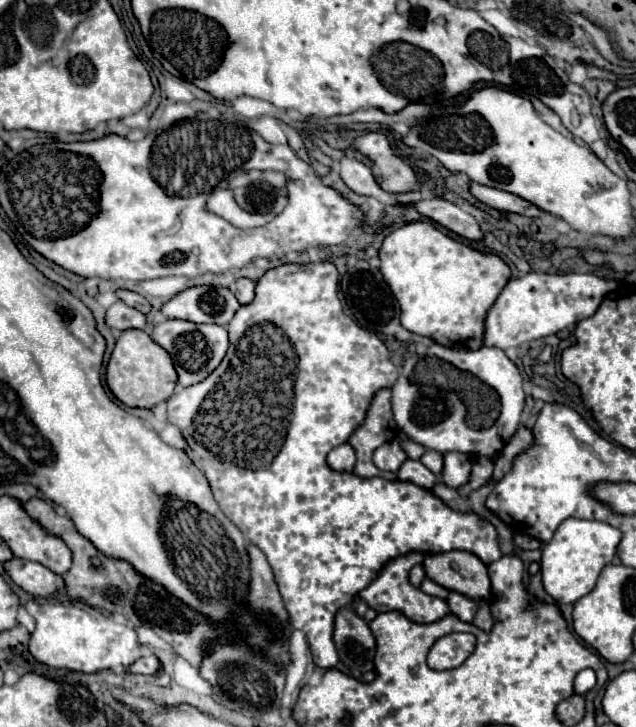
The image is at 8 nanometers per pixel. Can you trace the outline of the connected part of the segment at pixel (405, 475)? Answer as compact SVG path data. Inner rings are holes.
M407 458L401 464L401 468L397 470L397 478L399 480L409 480L409 482L421 486L421 488L427 488L427 490L433 488L433 472L427 466L423 466L419 460Z

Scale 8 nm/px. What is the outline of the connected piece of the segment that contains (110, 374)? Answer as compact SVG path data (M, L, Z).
M125 330L107 364L107 384L115 398L131 408L153 408L165 402L177 384L177 372L171 356L153 342L143 330Z

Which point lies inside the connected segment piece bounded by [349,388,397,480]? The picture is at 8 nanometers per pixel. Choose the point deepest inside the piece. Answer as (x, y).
(379, 426)

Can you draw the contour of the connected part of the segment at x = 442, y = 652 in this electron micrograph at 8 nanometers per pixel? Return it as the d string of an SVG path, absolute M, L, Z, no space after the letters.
M453 632L443 638L439 638L433 648L429 650L427 664L433 670L451 670L461 666L469 654L475 650L475 636Z

